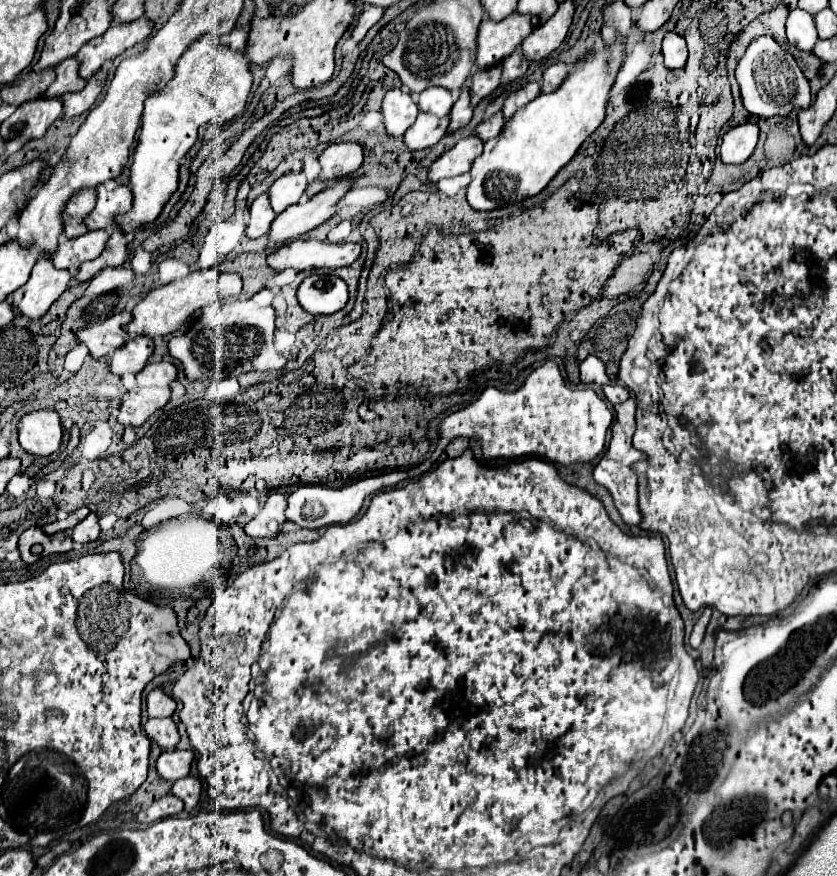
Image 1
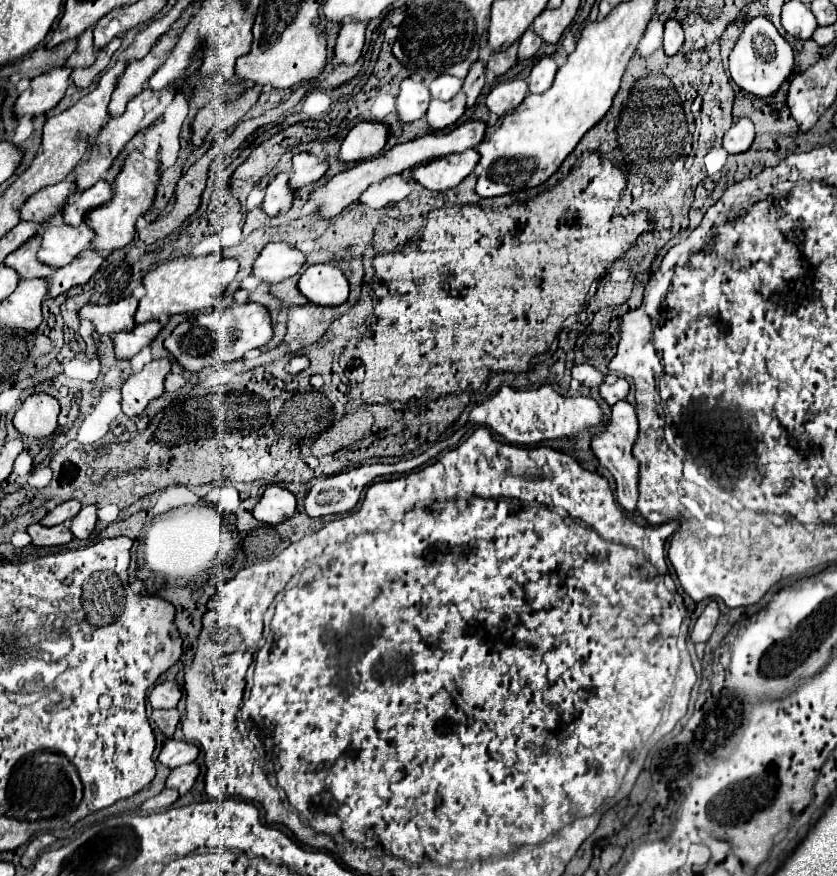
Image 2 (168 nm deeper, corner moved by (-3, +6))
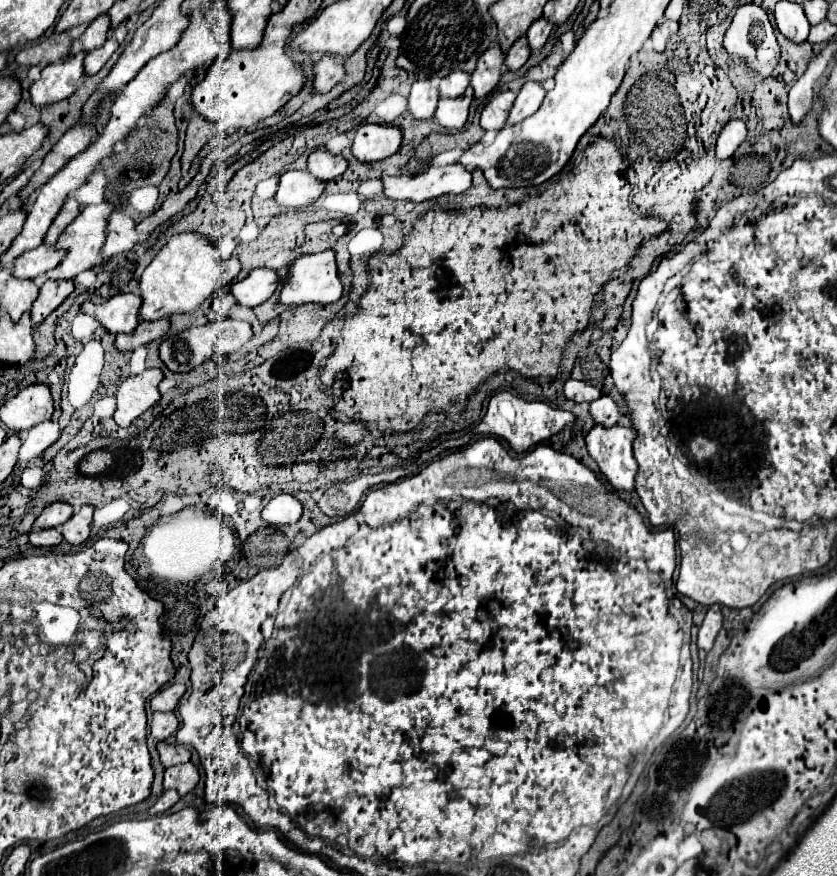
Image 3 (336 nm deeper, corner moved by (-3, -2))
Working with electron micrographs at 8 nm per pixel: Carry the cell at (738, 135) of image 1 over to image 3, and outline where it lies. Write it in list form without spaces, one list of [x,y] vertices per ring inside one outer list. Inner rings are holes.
[[[731,120],[717,138],[717,158],[727,160],[747,140],[747,126],[743,120]]]

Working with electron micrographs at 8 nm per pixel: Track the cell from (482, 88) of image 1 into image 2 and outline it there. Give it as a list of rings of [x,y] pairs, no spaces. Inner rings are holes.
[[[517,42],[511,44],[507,50],[493,52],[491,58],[487,60],[487,72],[493,74],[493,76],[501,76],[501,74],[505,74],[515,62],[517,62]]]

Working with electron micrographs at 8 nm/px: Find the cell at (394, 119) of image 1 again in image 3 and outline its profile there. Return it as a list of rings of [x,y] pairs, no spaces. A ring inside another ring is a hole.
[[[417,80],[411,86],[411,94],[409,94],[407,100],[409,100],[409,112],[413,114],[413,118],[429,120],[435,114],[439,92],[437,92],[437,88],[431,82]]]

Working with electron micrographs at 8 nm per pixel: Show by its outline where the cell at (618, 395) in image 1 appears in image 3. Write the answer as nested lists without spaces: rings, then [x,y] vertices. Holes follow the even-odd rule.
[[[601,396],[599,400],[591,402],[591,416],[597,424],[615,426],[621,418],[621,406],[611,396]]]

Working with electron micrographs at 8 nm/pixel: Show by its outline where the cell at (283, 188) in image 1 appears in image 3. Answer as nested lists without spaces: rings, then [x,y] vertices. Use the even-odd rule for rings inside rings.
[[[315,150],[307,158],[307,172],[323,182],[335,180],[345,172],[345,168],[347,168],[347,162],[343,156],[331,156],[325,150]]]

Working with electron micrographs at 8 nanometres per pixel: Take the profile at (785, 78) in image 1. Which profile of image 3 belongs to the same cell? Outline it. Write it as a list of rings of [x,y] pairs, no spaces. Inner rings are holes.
[[[745,4],[745,6],[737,8],[733,22],[725,34],[723,46],[729,52],[729,56],[733,56],[745,64],[745,68],[753,76],[753,82],[757,82],[757,84],[763,82],[765,78],[769,78],[781,60],[781,48],[777,44],[771,24],[769,24],[767,12],[757,4]]]

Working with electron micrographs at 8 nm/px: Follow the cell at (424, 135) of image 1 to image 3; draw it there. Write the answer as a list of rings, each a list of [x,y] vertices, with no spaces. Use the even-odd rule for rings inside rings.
[[[467,88],[465,96],[461,96],[457,100],[439,100],[437,110],[435,110],[437,122],[443,128],[449,128],[449,130],[463,128],[463,124],[467,122],[471,100],[473,100],[473,90],[471,88]]]

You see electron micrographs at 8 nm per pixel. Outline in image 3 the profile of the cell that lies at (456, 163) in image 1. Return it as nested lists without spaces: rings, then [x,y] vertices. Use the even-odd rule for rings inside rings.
[[[463,164],[429,166],[421,174],[395,172],[381,176],[383,192],[393,200],[427,202],[443,194],[461,194],[471,188],[471,172]]]

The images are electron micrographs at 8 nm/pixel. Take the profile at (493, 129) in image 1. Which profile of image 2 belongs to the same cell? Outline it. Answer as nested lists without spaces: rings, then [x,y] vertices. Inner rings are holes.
[[[475,120],[475,122],[463,122],[457,128],[453,128],[451,132],[447,132],[447,134],[433,132],[433,134],[425,134],[425,136],[419,136],[415,140],[409,140],[405,144],[397,144],[391,150],[387,150],[387,152],[383,152],[383,154],[379,154],[379,156],[375,156],[371,160],[365,160],[365,162],[355,164],[351,170],[345,170],[345,172],[337,174],[323,188],[311,192],[311,200],[317,200],[319,202],[319,214],[321,214],[321,218],[333,218],[343,208],[347,208],[349,204],[357,202],[359,196],[371,184],[381,182],[387,176],[403,174],[405,170],[411,170],[411,168],[415,168],[419,164],[427,164],[433,158],[441,158],[441,156],[447,156],[447,154],[453,154],[453,152],[465,152],[469,148],[477,148],[479,142],[483,140],[485,128],[487,128],[485,122],[479,122],[479,120]]]

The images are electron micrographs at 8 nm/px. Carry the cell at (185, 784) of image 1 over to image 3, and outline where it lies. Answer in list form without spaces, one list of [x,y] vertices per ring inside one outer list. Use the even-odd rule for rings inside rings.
[[[187,762],[187,764],[181,764],[181,766],[167,768],[163,786],[165,786],[165,790],[175,788],[179,792],[179,796],[185,796],[195,788],[197,782],[199,782],[199,772],[191,762]]]

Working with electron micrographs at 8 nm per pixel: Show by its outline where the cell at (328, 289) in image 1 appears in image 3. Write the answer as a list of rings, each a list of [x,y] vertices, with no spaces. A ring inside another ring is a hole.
[[[335,252],[299,256],[289,268],[289,280],[281,288],[283,304],[333,304],[341,298],[343,284],[337,276]]]

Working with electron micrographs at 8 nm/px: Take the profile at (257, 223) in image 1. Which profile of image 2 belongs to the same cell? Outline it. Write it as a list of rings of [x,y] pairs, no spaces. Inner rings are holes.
[[[281,172],[273,178],[273,182],[267,186],[267,194],[263,200],[263,210],[267,216],[285,214],[295,200],[295,190],[289,188],[289,174]]]

